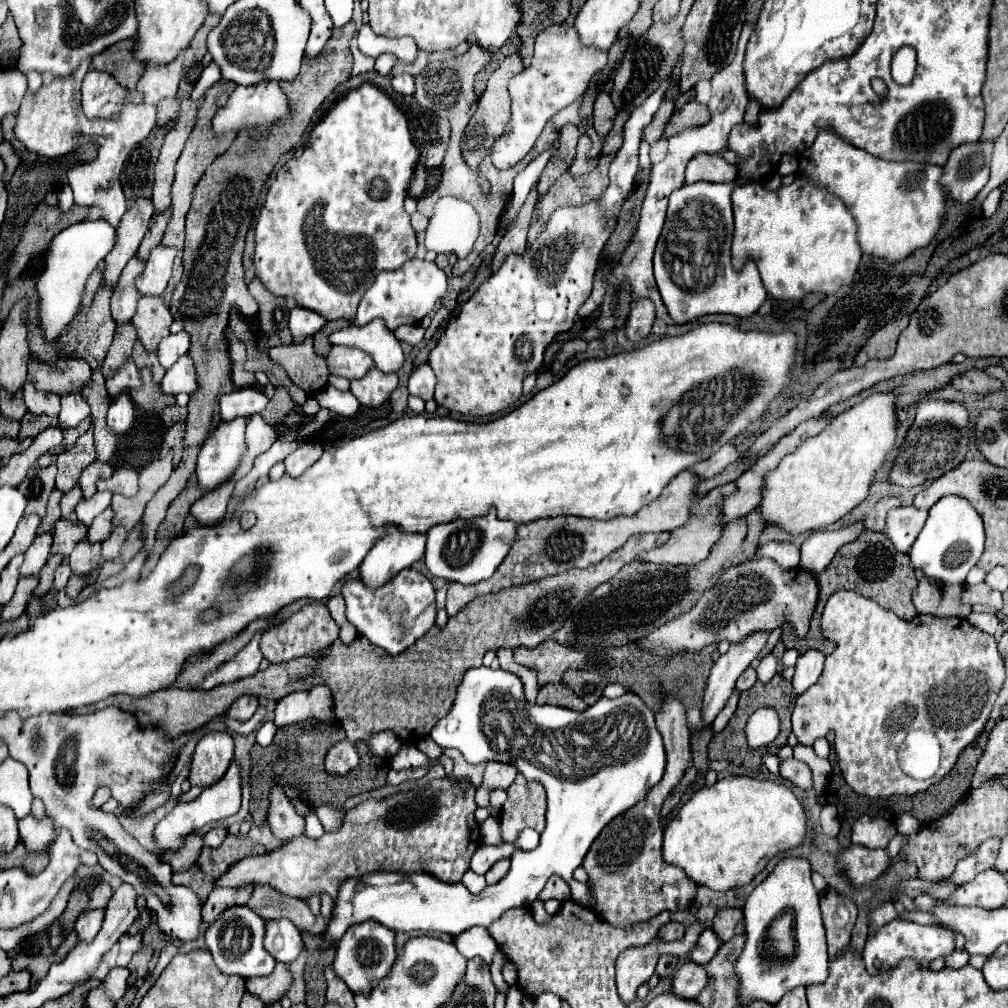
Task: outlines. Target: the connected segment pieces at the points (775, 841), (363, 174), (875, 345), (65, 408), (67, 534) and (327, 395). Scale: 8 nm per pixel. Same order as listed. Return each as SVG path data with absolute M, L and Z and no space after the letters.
M730 775L716 781L712 787L704 787L682 805L678 817L674 817L664 829L662 855L664 861L678 865L686 871L694 883L710 887L714 891L728 891L732 887L748 885L772 857L794 849L804 843L806 837L806 813L790 787L776 781L762 781L746 775Z
M364 83L338 99L312 129L302 157L290 159L268 189L256 223L254 255L256 275L264 287L274 295L294 297L300 307L318 311L326 321L342 317L352 321L372 279L380 271L400 269L416 253L416 233L404 211L404 199L418 157L420 151L410 139L404 113L378 87Z
M902 317L898 321L892 321L888 325L884 325L882 329L878 329L872 339L868 339L868 343L862 347L862 351L856 355L854 365L864 365L870 359L888 359L894 355L896 349L896 341L898 335L906 329L908 325L908 317Z
M66 393L66 395L62 395L62 411L58 415L58 421L60 421L62 429L76 427L88 415L90 415L90 407L84 401L82 393Z
M60 519L54 527L54 545L52 553L70 555L72 549L80 539L86 537L86 525L84 523L72 523L68 519Z
M326 385L314 399L318 401L320 407L330 409L333 415L352 417L360 409L358 399L354 399L350 391L340 391L332 385Z

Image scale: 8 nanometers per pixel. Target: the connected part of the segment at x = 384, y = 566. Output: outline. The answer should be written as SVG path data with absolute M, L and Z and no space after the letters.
M388 527L388 535L368 551L368 559L362 561L358 573L366 587L382 587L398 575L404 567L424 557L426 535L404 535L396 527Z

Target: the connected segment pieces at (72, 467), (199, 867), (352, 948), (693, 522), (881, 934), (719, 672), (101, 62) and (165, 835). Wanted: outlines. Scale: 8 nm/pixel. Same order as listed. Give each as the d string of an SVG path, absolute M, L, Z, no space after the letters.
M88 429L84 435L78 437L78 441L58 455L58 475L56 475L56 487L62 493L68 493L76 481L80 479L80 473L86 465L90 465L96 459L96 447L94 447L94 435L92 429Z
M228 835L228 839L218 849L204 847L200 859L190 869L174 873L172 881L176 885L184 885L184 887L196 891L200 895L200 899L206 901L208 893L214 889L214 879L218 879L224 871L228 871L228 867L232 863L236 863L242 857L262 855L262 853L266 853L266 849L262 845L258 845L254 841L250 843L250 839Z
M364 921L352 925L344 937L336 943L334 973L338 979L348 983L348 989L354 995L368 995L392 969L396 963L396 931L380 925L378 921Z
M726 483L726 485L714 487L704 497L696 499L690 507L690 519L682 527L672 531L670 539L664 545L638 555L638 561L656 563L656 565L696 565L704 561L708 557L708 551L712 549L712 543L716 543L716 539L720 537L720 531L724 529L724 527L716 527L716 519L720 515L720 503L724 501L724 497L732 493L732 489L734 489L734 483Z
M890 921L874 931L872 937L868 937L864 951L868 951L874 959L888 963L894 967L900 959L916 959L918 963L928 963L936 957L948 957L954 951L954 935L946 927L936 925L918 925L912 921Z
M768 633L764 635L750 635L744 639L744 643L738 643L736 647L730 647L726 655L722 655L718 661L714 661L714 667L708 675L708 683L704 689L702 699L702 725L712 725L716 715L726 705L728 697L734 691L736 679L748 665L754 661L754 657L760 653L768 639Z
M134 39L114 43L112 47L104 49L100 55L94 55L92 67L112 75L116 83L126 87L130 93L130 103L142 103L142 93L136 91L136 81L144 73L144 65L132 59L132 45Z
M232 763L226 771L226 775L214 783L212 787L206 787L202 791L202 795L194 801L188 801L188 803L178 803L154 829L154 851L158 853L164 853L164 851L176 851L182 847L184 839L202 829L206 823L214 823L214 821L220 821L220 819L226 819L230 815L234 815L238 809L240 809L240 799L242 799L242 791L240 791L240 767L236 763Z

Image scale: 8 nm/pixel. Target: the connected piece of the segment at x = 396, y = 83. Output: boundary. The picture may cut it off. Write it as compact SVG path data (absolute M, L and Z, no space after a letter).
M394 75L392 87L400 95L412 95L414 93L414 77L412 75Z

